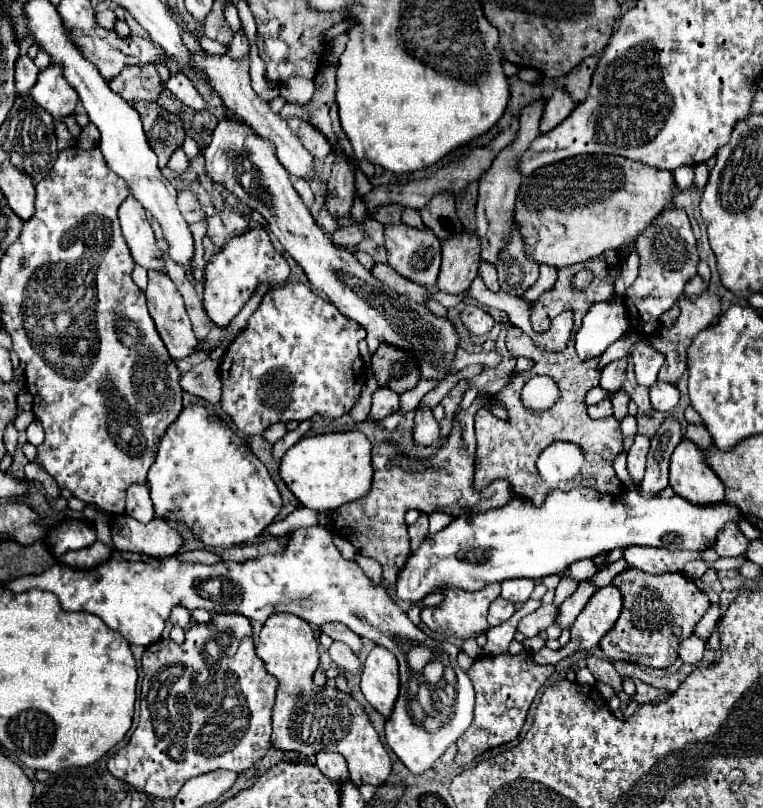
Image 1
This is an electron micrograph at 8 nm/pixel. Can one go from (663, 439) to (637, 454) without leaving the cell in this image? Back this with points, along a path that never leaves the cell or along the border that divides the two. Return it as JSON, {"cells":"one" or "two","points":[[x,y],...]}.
{"cells":"two","points":[[638,489],[641,486],[642,480],[645,476],[647,455],[650,449],[650,439]]}

